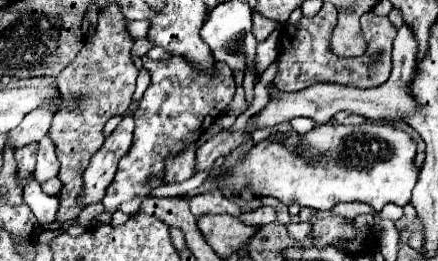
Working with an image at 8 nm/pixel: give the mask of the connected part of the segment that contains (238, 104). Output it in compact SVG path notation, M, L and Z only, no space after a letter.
M238 86L232 98L232 101L223 112L223 114L228 115L230 119L218 119L220 125L224 126L222 128L230 128L234 124L237 117L244 113L247 109L248 105L245 101L244 89L242 86Z

